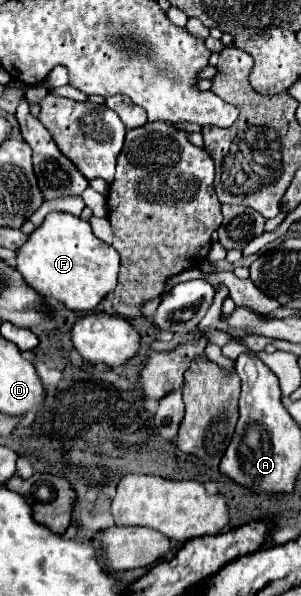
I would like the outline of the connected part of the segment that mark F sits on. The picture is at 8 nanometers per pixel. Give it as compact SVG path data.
M70 213L46 215L44 223L28 235L28 241L16 253L16 269L22 273L24 281L32 289L36 289L42 297L54 297L72 311L92 311L102 301L102 297L116 287L118 265L120 265L120 257L118 257L116 249L112 245L100 241L92 233L92 227L88 221L84 221L76 215L70 215Z

